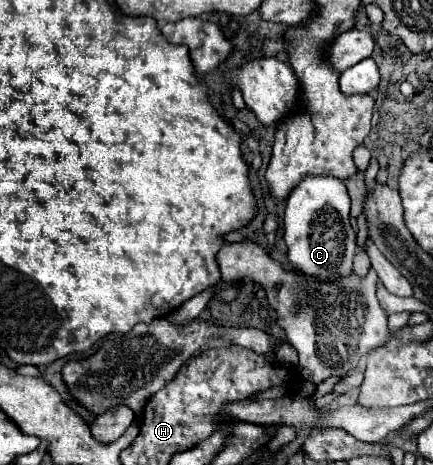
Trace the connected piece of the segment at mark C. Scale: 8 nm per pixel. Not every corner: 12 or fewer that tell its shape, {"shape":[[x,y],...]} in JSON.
{"shape":[[333,176],[287,198],[293,272],[325,282],[353,272],[351,198]]}

